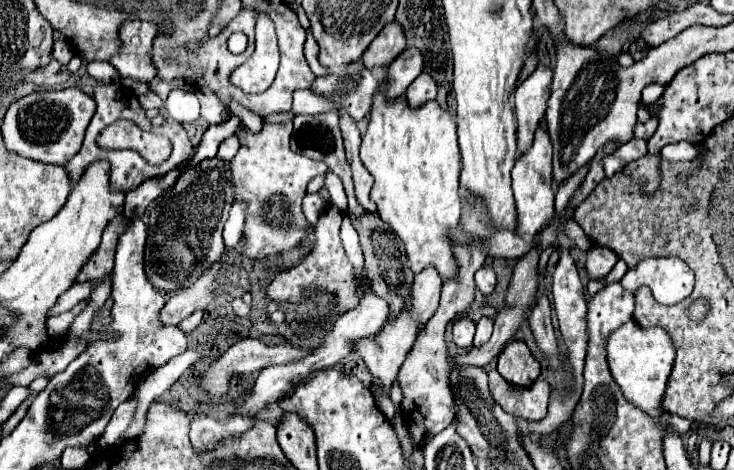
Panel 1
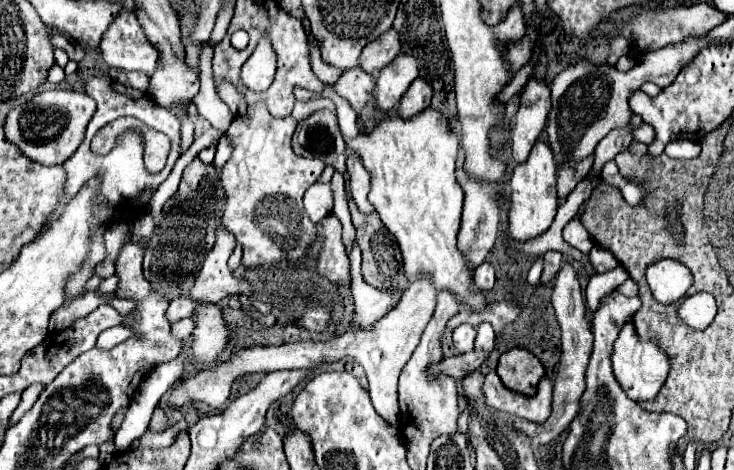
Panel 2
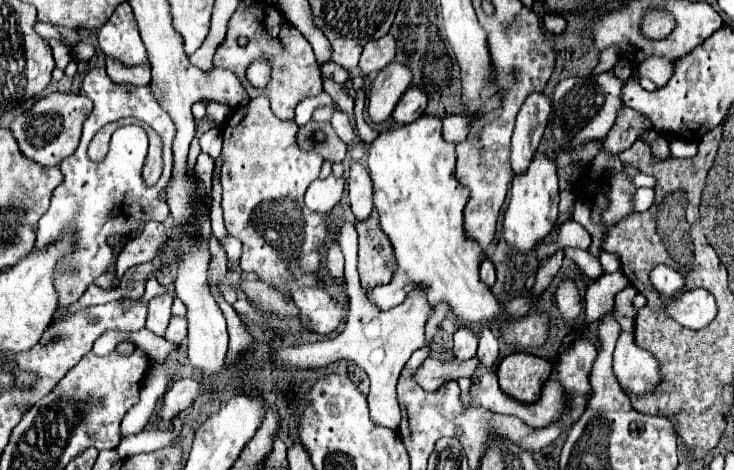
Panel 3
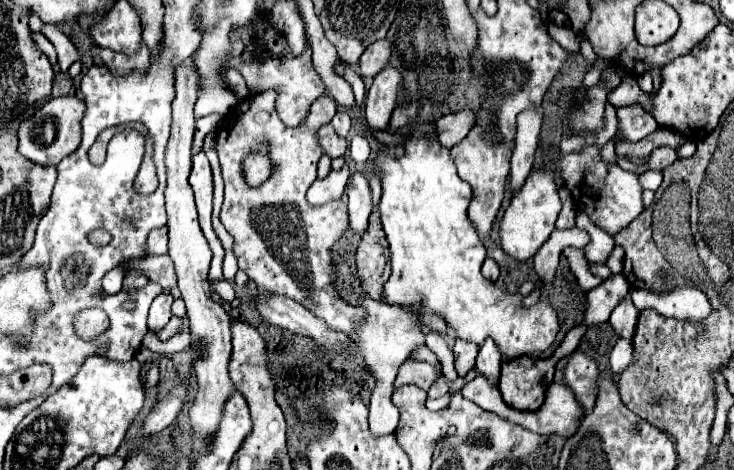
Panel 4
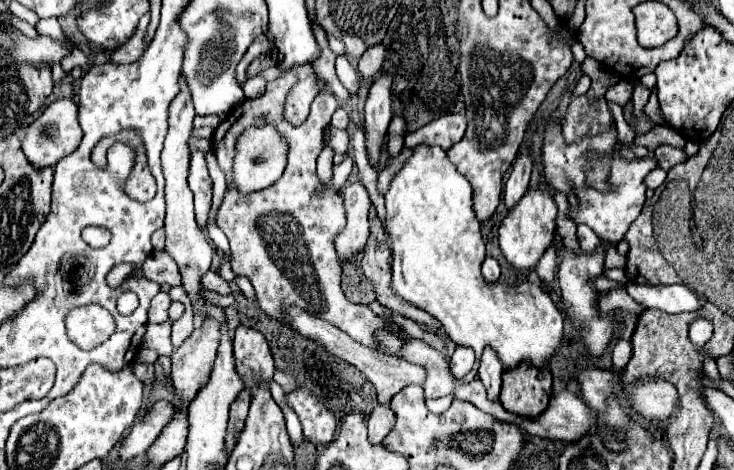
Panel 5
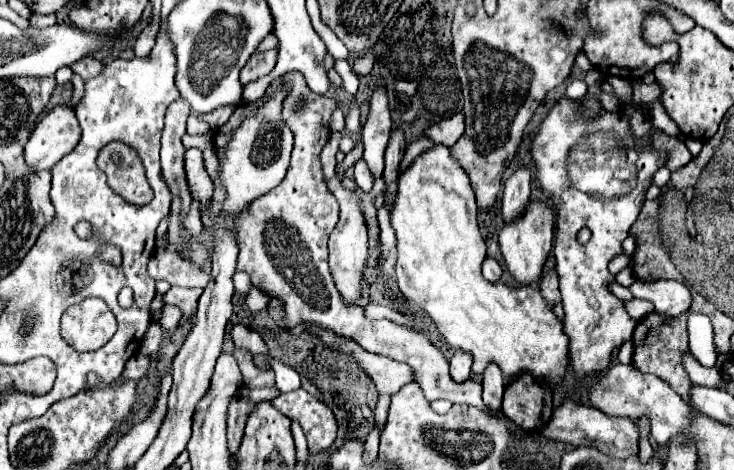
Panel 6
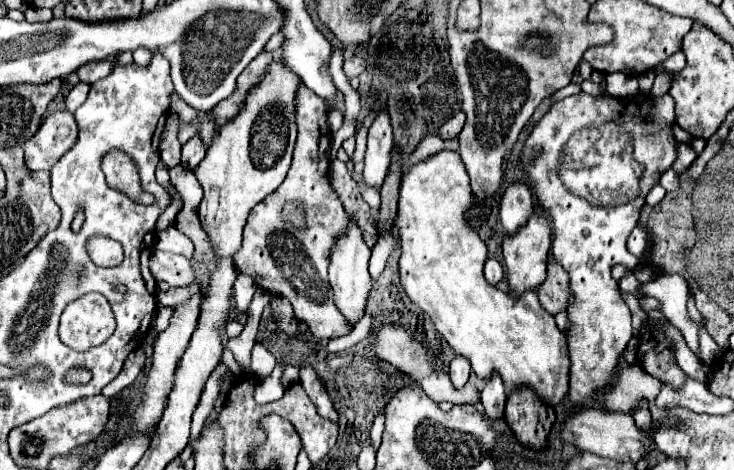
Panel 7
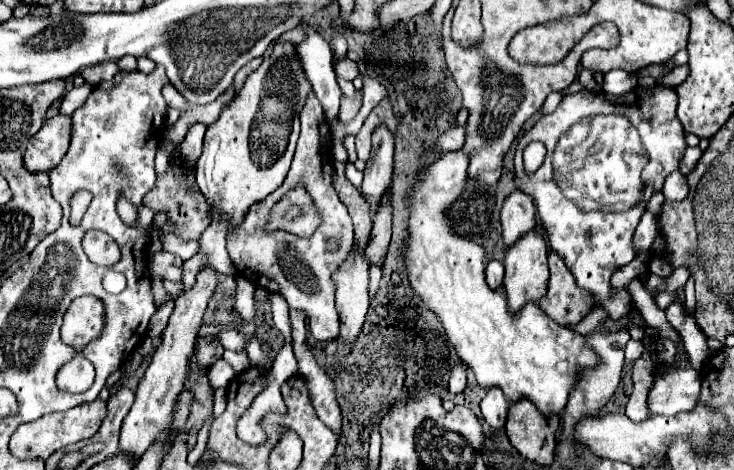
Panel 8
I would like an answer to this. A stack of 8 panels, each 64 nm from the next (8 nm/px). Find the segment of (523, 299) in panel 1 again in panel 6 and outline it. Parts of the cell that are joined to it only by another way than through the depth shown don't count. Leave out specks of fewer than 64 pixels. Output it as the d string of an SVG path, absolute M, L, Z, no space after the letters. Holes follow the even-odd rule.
M306 324L310 328L310 332L314 336L318 336L326 346L332 346L332 344L338 344L336 350L342 350L342 352L348 352L352 354L358 364L366 370L366 374L374 380L378 392L380 392L380 400L378 400L378 406L374 410L376 414L376 422L374 424L380 424L380 428L384 428L384 422L386 422L386 412L388 412L388 406L390 406L390 398L392 394L396 394L404 384L412 382L414 376L412 376L412 370L410 366L402 364L402 362L396 362L396 360L390 360L386 356L378 356L378 354L370 354L366 352L360 344L356 344L354 340L348 340L348 338L340 338L336 336L334 332L330 330L320 330L316 328L314 324Z

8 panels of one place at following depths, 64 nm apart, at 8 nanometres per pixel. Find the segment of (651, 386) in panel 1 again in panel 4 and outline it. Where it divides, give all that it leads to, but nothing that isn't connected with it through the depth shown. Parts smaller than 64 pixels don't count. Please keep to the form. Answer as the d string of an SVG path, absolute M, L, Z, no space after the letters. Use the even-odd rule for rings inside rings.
M620 340L616 342L616 346L610 352L610 370L614 374L622 374L626 370L626 366L630 366L634 362L634 348L630 340Z

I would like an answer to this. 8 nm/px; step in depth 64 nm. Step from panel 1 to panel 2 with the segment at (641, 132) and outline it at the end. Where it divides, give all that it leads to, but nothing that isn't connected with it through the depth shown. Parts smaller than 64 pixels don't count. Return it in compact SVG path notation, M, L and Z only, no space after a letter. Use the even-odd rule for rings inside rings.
M645 122L633 132L634 140L649 146L655 138L655 131L652 126Z

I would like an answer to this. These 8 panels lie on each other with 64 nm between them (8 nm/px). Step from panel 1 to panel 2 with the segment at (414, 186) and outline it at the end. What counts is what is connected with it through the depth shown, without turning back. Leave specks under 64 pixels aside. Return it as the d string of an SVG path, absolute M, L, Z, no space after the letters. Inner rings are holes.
M426 108L410 120L402 120L396 112L390 112L368 136L358 136L347 145L362 158L364 168L372 174L372 190L368 200L380 214L384 226L396 238L396 244L402 252L404 274L408 282L420 278L420 274L430 274L436 290L450 292L460 304L466 304L470 312L480 312L488 304L484 294L474 286L474 274L470 272L468 258L458 250L456 236L460 230L460 214L464 202L464 190L456 182L454 164L460 148L460 140L454 132L448 132L448 120L440 116L438 110Z

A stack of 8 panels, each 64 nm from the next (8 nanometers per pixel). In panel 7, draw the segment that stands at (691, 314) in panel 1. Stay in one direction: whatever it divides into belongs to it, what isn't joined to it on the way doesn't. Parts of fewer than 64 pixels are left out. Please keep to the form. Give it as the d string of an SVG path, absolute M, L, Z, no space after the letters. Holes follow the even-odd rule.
M662 274L650 284L640 286L644 296L654 296L662 302L662 314L682 332L688 348L698 356L698 326L690 320L686 312L688 282L680 274Z

